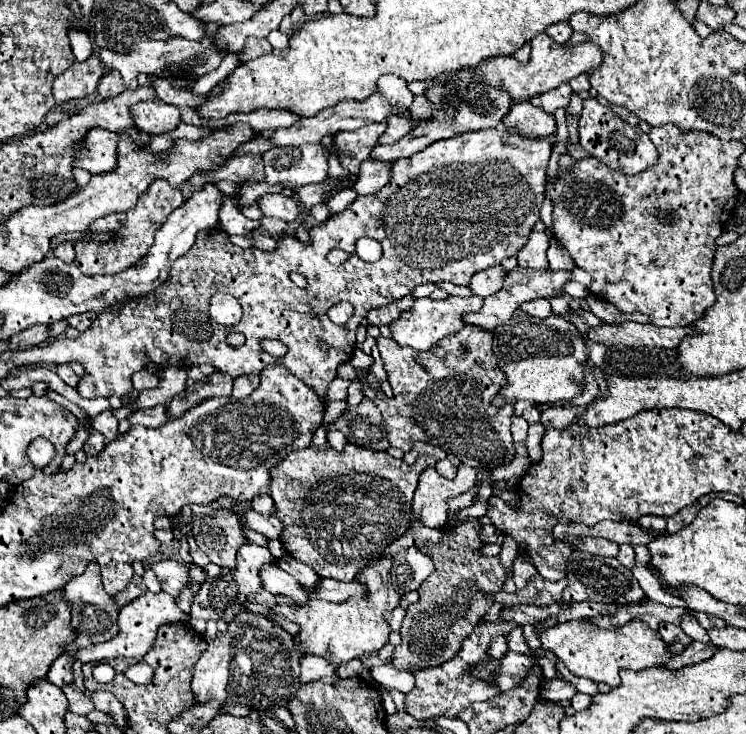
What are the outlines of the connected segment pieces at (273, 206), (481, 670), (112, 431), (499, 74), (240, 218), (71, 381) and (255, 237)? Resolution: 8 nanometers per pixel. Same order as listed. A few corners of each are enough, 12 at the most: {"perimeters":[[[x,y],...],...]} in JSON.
{"perimeters":[[[266,193],[256,201],[264,215],[296,221],[302,209],[290,197]],[[508,651],[504,659],[476,667],[476,675],[496,679],[502,691],[528,677],[536,657]],[[102,411],[92,419],[96,431],[108,443],[116,441],[118,419],[112,411]],[[546,33],[532,59],[488,57],[460,69],[468,81],[500,85],[514,103],[536,97],[602,63],[592,43],[564,49]],[[220,181],[226,193],[220,223],[226,233],[248,235],[262,229],[234,207],[232,181]],[[58,365],[56,373],[66,385],[76,387],[78,375],[68,365]],[[252,233],[254,247],[272,251],[276,241],[264,233]]]}

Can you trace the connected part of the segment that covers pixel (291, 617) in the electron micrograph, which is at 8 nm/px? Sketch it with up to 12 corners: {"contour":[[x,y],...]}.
{"contour":[[416,547],[362,569],[368,597],[278,607],[296,653],[332,667],[388,643],[404,585],[434,573]]}

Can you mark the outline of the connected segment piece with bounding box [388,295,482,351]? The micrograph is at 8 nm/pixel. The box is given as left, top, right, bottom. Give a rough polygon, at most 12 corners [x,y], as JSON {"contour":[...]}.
{"contour":[[422,297],[388,327],[398,345],[428,351],[466,325],[482,297]]}

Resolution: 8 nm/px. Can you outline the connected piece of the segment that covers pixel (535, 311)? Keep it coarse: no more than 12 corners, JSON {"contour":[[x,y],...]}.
{"contour":[[526,301],[520,305],[534,317],[550,317],[550,301]]}

